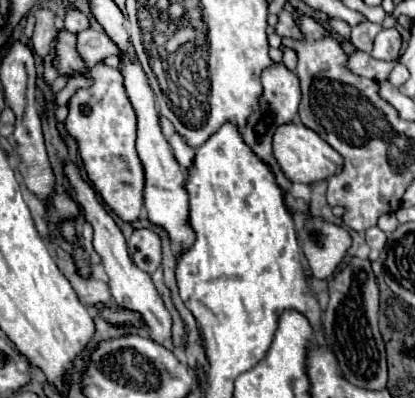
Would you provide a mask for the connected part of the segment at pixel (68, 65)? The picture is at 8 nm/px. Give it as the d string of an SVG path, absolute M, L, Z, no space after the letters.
M61 31L59 33L59 45L57 45L57 57L55 57L55 67L61 73L75 75L83 73L83 61L75 51L75 35Z

